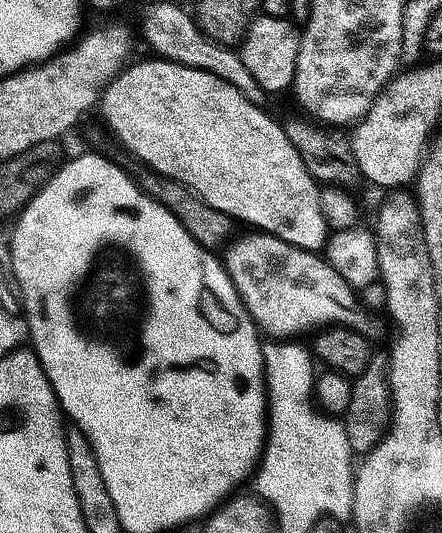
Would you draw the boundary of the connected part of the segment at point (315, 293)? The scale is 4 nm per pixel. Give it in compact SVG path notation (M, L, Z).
M269 233L249 234L227 247L224 263L245 308L265 337L273 341L289 341L331 327L367 331L369 315L361 312L357 291L331 267L327 259L319 253L294 247Z

